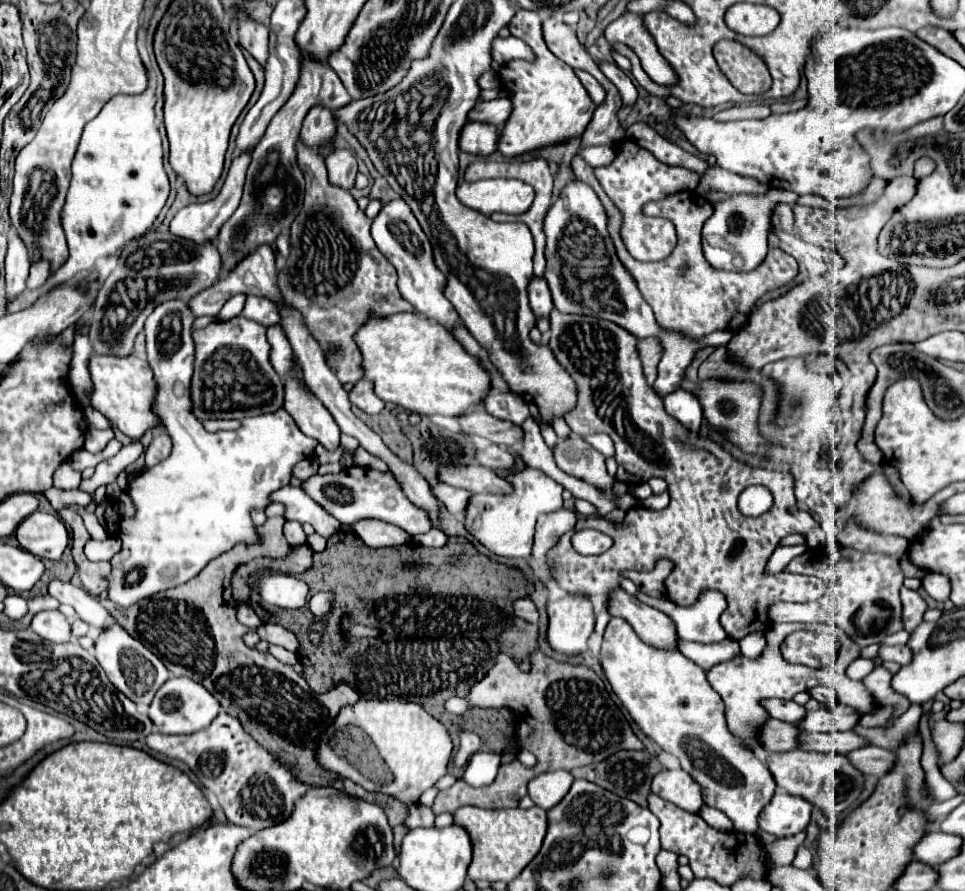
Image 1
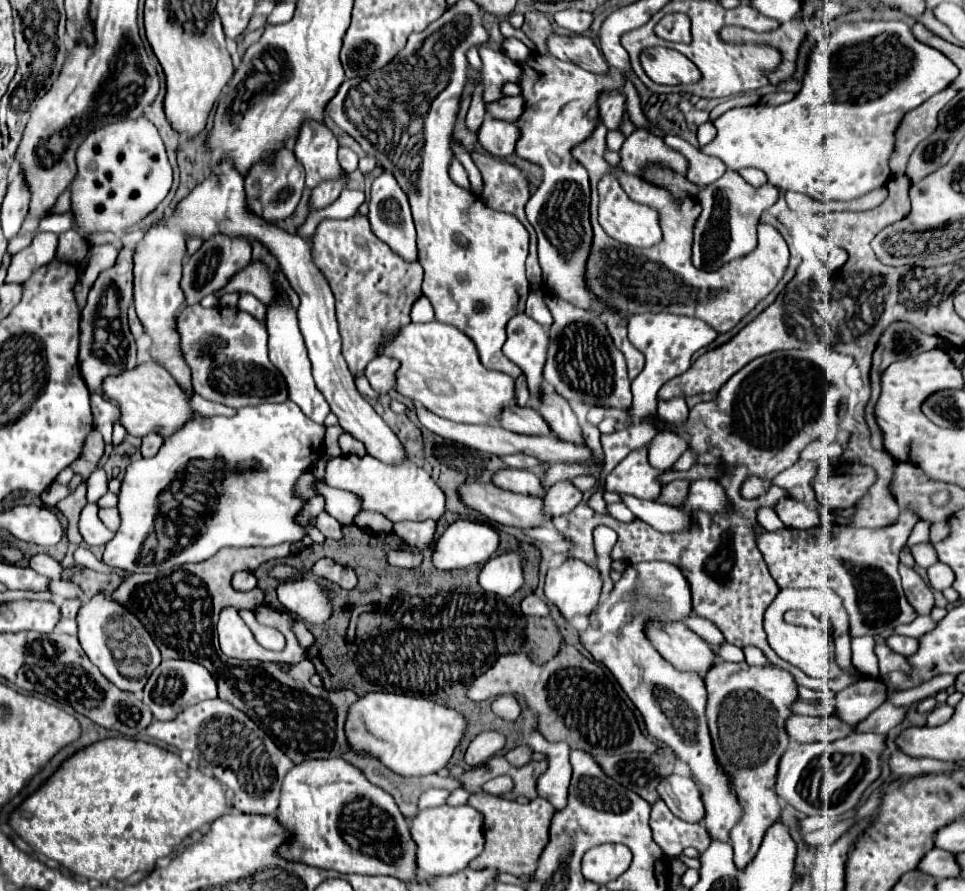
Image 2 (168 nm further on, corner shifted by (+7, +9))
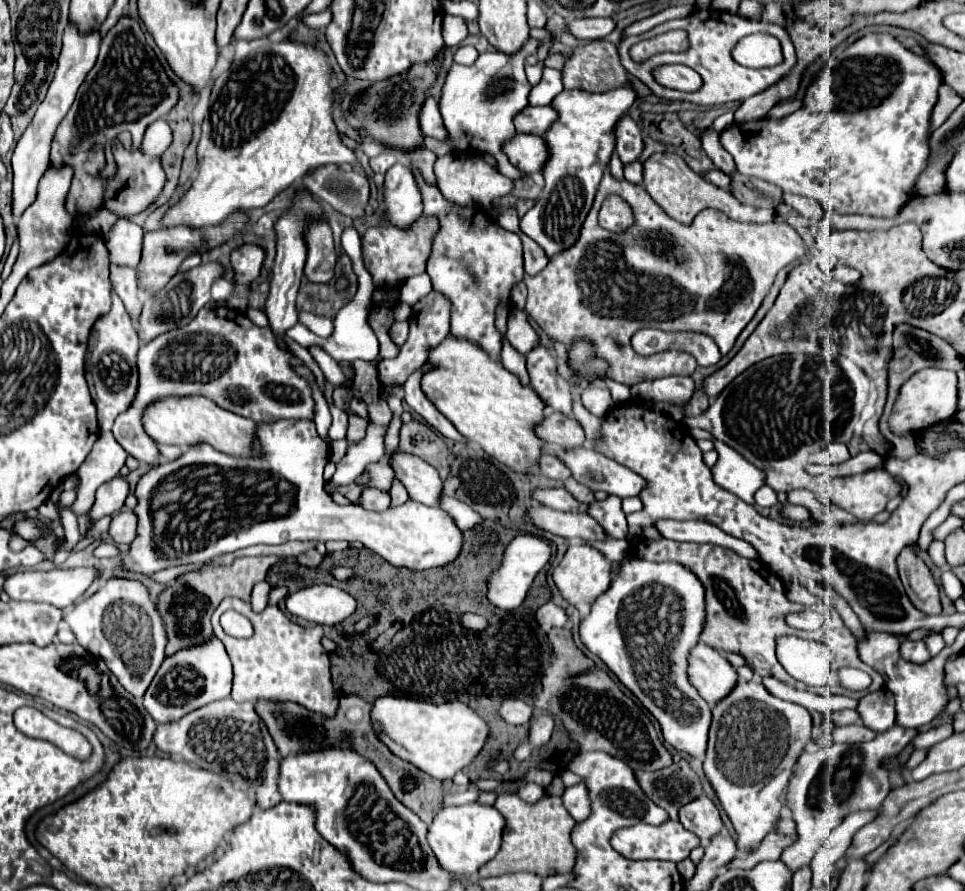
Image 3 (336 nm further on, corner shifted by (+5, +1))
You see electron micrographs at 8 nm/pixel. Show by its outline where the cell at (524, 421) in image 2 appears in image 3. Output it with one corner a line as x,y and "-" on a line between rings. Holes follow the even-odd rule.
547,409
539,425
535,425
535,435
545,443
555,443
561,447
579,447
585,443
585,433
579,423
557,411

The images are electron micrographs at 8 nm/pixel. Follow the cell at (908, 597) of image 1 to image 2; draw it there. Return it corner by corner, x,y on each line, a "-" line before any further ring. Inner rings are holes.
899,565
899,573
903,577
903,589
907,595
907,601
915,607
919,615
929,615
935,601
933,601
933,591
923,583
919,573
907,565

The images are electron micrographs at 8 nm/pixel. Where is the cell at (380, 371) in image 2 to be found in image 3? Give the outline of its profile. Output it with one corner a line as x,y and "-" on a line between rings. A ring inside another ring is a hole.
431,291
427,297
423,297
415,307
413,307
413,313
411,313
411,331
409,331
409,339
399,347
399,355
393,357
393,359
381,359
379,365
377,365
377,381
383,385
383,387
403,387
407,377
411,373
415,373
423,363
425,363
425,357
427,357
427,349
433,347
433,345
439,345
447,333
449,333
449,301
441,295
441,293
435,293

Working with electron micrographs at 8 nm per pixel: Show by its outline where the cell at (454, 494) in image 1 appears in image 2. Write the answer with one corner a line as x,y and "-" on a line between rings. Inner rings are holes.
481,483
461,485
459,495
467,507
481,511
489,521
495,521
499,525
533,529
551,521
551,517
543,517
541,497
517,495
495,485

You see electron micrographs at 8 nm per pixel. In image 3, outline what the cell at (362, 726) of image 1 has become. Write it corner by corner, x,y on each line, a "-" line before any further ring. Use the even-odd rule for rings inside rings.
391,695
375,701
371,709
371,723
379,741
385,743
393,755
439,781
451,779
457,771
469,765
489,735
487,723
463,703
435,705

